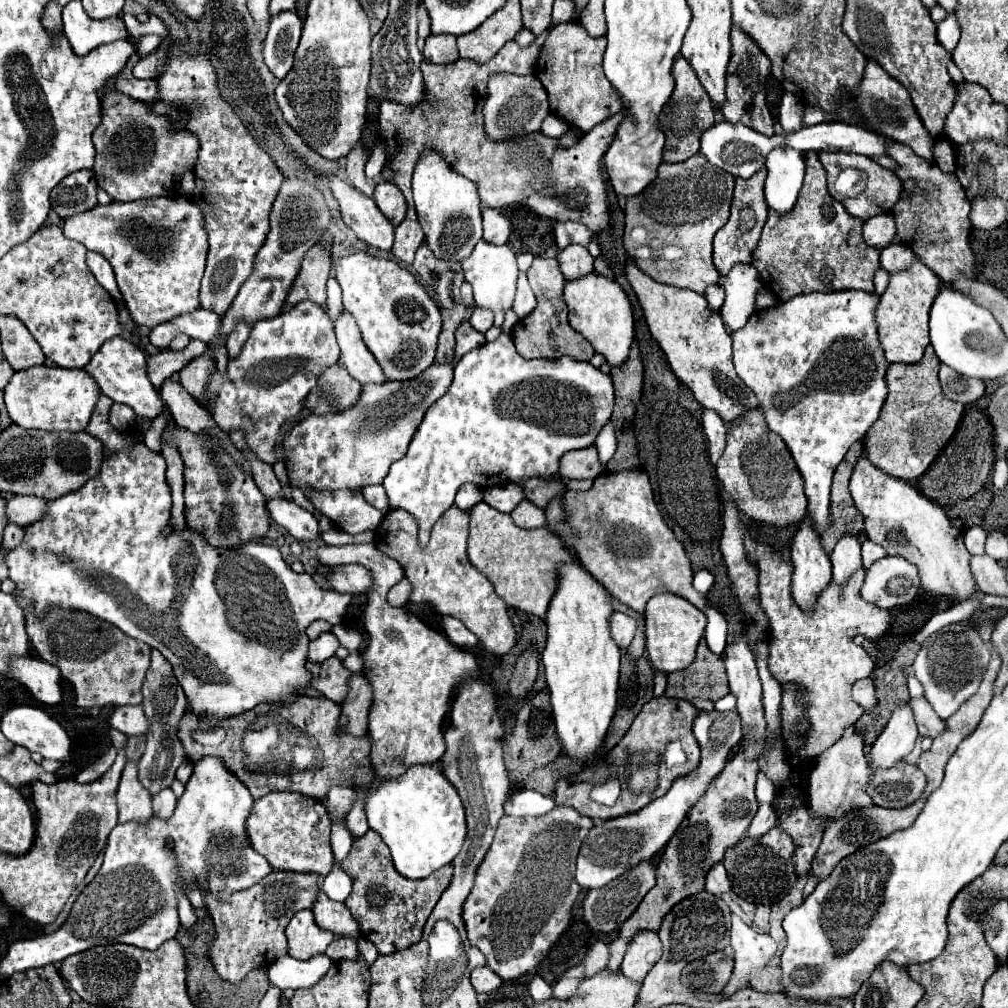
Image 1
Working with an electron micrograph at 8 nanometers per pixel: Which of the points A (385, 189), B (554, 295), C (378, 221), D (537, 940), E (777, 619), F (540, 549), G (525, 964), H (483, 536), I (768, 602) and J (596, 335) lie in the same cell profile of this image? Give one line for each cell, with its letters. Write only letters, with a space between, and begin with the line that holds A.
A
B
C
D G
E I
F H
J

